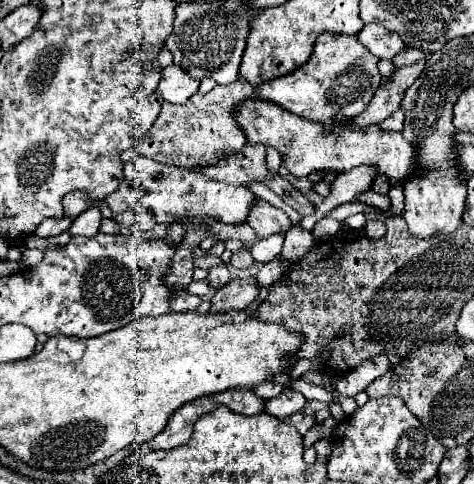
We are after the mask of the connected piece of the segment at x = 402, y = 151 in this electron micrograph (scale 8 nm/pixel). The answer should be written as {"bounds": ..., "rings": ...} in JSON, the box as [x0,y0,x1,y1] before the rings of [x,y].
{"bounds":[236,98,416,184],"rings":[[[258,98],[246,100],[238,108],[236,120],[246,132],[248,144],[262,142],[262,144],[274,146],[282,154],[286,168],[294,176],[308,176],[314,170],[346,172],[354,166],[370,164],[370,166],[376,166],[380,174],[386,174],[390,184],[396,184],[396,182],[404,182],[416,170],[414,146],[410,146],[410,142],[404,140],[402,132],[382,132],[378,126],[370,126],[366,130],[358,130],[358,128],[352,130],[336,124],[332,134],[324,136],[322,124],[304,120],[288,110],[282,110],[272,102],[258,100]]]}

